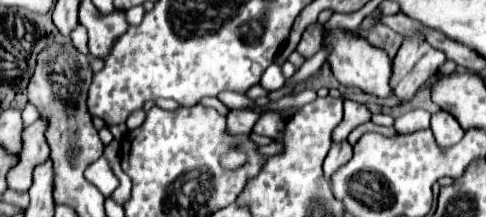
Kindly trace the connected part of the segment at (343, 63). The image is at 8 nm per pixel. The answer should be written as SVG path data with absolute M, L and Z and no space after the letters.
M335 30L331 36L325 38L323 44L333 44L333 52L329 56L331 70L335 78L345 84L345 86L357 86L365 94L373 94L377 98L391 98L393 88L391 88L391 58L387 56L385 50L375 48L367 44L361 36L351 36L343 30Z

